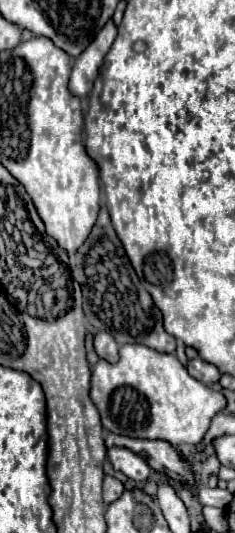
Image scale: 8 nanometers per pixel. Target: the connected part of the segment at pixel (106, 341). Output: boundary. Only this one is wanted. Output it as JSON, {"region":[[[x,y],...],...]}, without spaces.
{"region":[[[98,332],[94,336],[94,350],[102,360],[112,362],[112,364],[118,362],[118,346],[108,332]]]}

